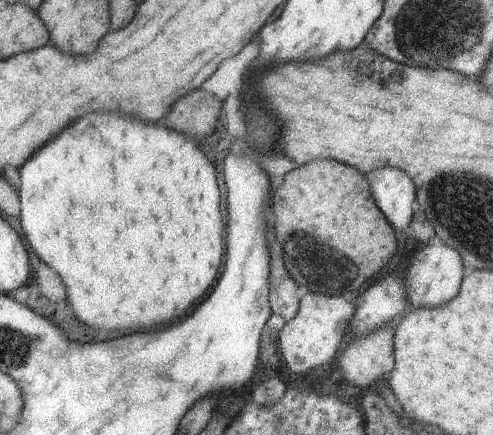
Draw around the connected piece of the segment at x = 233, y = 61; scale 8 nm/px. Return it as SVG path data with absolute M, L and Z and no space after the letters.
M258 38L250 40L236 56L224 60L216 68L216 72L202 82L200 88L203 91L206 90L206 92L213 94L221 101L224 101L226 96L230 96L230 94L236 96L236 92L240 88L240 82L242 82L242 72L244 72L246 64L250 64L252 56L256 56L258 46L260 46L260 40Z

